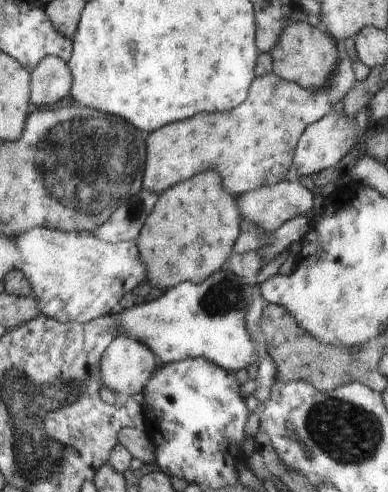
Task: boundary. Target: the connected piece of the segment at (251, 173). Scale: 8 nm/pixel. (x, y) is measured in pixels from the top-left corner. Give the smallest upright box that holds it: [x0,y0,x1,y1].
[144,47,354,196]

